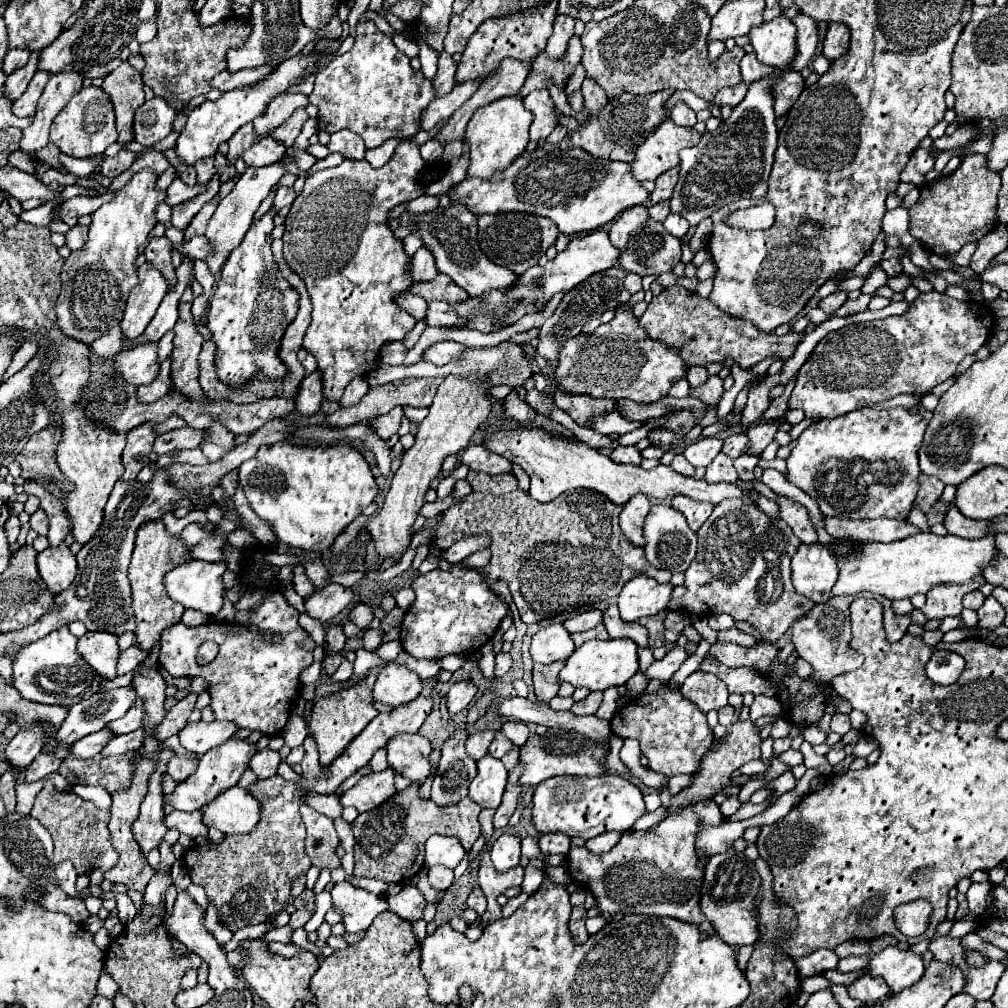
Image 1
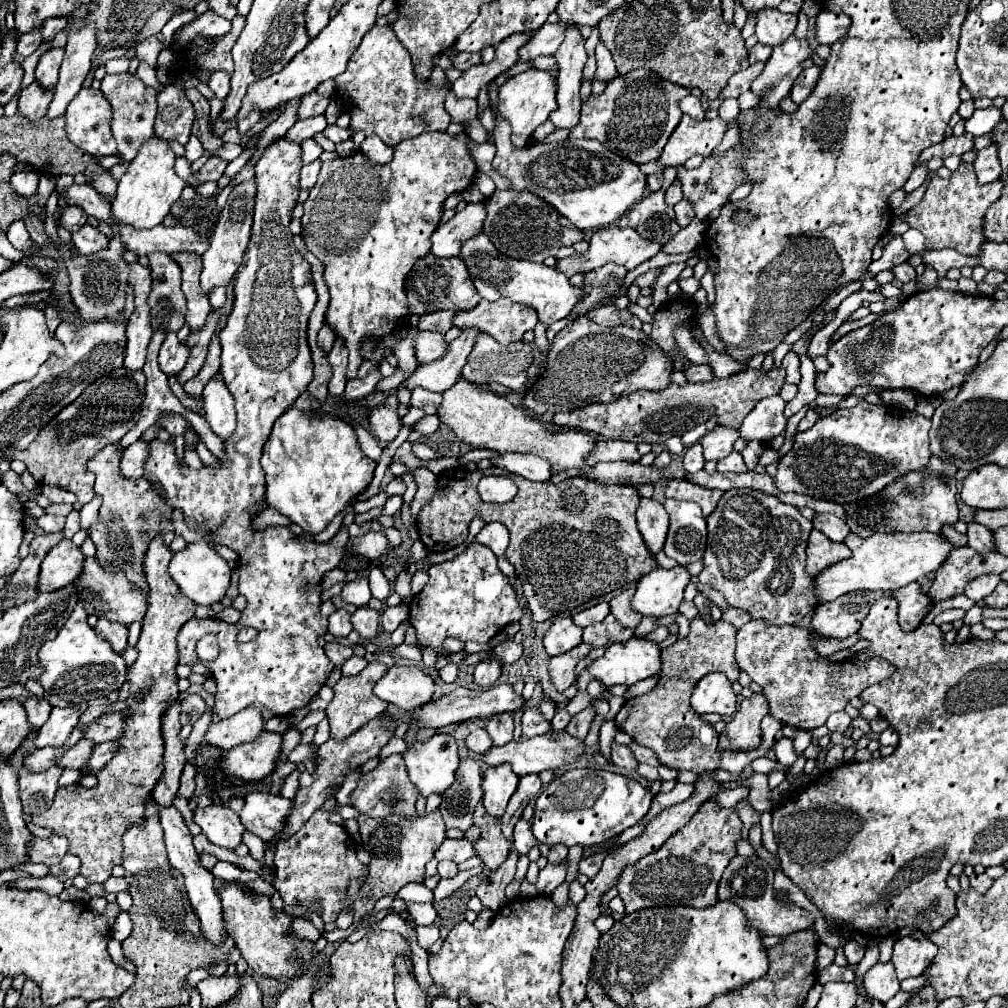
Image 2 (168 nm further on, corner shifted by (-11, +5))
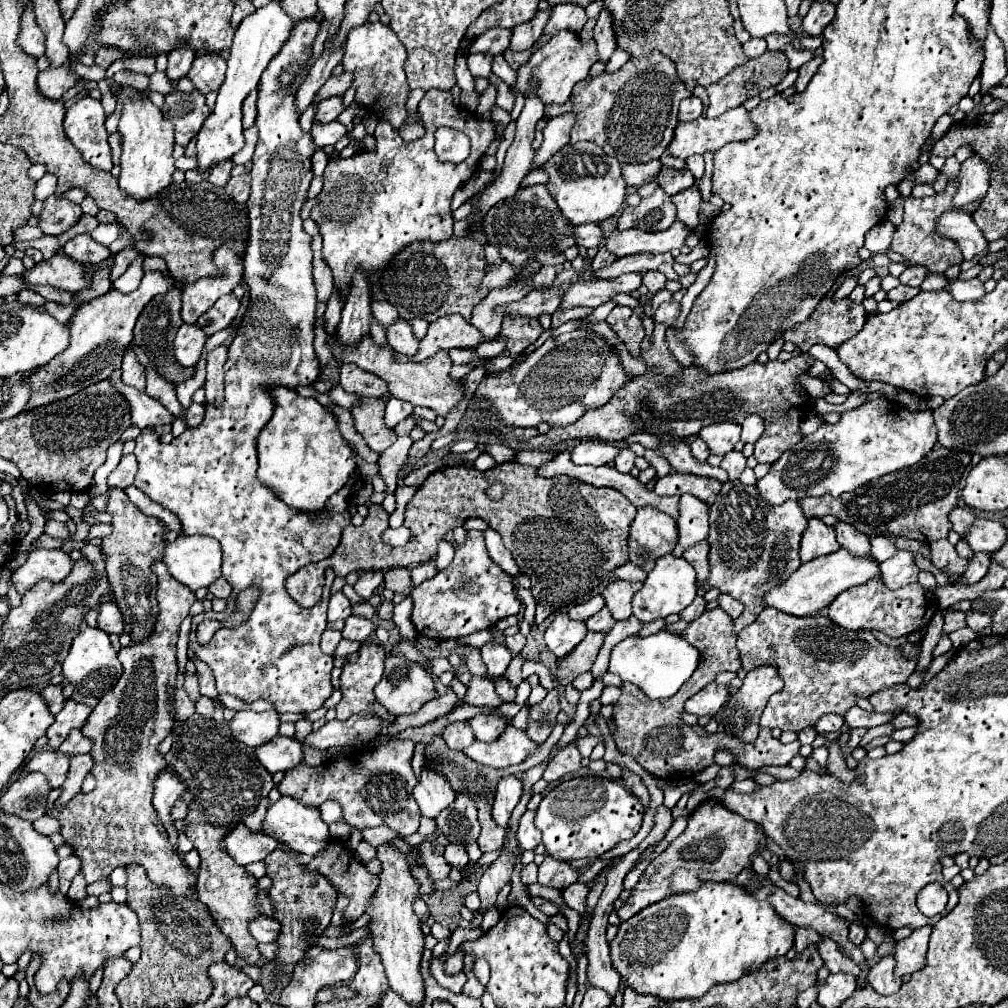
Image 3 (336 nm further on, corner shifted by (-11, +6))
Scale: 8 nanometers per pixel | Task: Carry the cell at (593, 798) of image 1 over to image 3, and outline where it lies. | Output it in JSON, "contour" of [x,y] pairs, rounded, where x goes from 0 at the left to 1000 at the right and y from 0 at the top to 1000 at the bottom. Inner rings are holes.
{"contour":[[[573,771],[552,779],[536,797],[532,820],[538,824],[542,846],[554,854],[593,852],[615,834],[627,832],[637,818],[639,801],[613,775],[599,771]]]}

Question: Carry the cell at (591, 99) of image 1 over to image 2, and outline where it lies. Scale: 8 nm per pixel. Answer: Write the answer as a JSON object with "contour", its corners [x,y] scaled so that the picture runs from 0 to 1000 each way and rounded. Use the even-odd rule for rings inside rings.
{"contour":[[[593,44],[593,48],[591,48],[591,62],[593,62],[591,79],[605,81],[605,79],[609,79],[613,75],[609,60],[607,60],[607,54],[599,48],[599,44]]]}

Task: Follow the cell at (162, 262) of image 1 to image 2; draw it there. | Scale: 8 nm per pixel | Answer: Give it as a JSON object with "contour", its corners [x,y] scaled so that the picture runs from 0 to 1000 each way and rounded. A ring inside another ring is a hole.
{"contour":[[[151,250],[147,256],[151,266],[151,290],[147,296],[151,306],[151,321],[153,325],[175,329],[183,323],[185,312],[185,296],[179,288],[181,268],[169,252]]]}

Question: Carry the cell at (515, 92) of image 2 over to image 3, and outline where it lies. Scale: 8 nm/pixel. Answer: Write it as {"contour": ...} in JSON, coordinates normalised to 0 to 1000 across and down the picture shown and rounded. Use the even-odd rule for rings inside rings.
{"contour":[[[556,31],[554,35],[550,35],[540,47],[532,49],[530,55],[526,57],[526,61],[514,68],[514,80],[512,80],[512,86],[518,90],[518,94],[522,96],[526,86],[524,86],[524,78],[528,74],[532,74],[536,78],[536,86],[532,88],[532,94],[540,100],[540,104],[548,104],[548,102],[554,102],[558,104],[565,92],[567,92],[567,86],[569,82],[577,80],[583,76],[583,70],[585,66],[593,61],[591,57],[591,41],[585,39],[585,41],[577,41],[577,37],[569,31]]]}

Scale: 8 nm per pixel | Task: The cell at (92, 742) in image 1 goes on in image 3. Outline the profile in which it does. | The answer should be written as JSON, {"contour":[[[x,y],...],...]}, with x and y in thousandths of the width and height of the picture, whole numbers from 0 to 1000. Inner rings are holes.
{"contour":[[[42,745],[36,747],[26,759],[22,767],[42,767],[52,783],[58,783],[63,777],[63,771],[67,767],[69,751],[58,745]]]}

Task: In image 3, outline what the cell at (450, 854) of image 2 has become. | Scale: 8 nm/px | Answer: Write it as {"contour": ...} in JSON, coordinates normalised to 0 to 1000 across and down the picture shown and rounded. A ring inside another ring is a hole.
{"contour":[[[442,838],[442,844],[440,844],[440,852],[446,856],[446,860],[454,860],[454,862],[460,862],[464,858],[464,846],[460,842],[460,838]]]}

